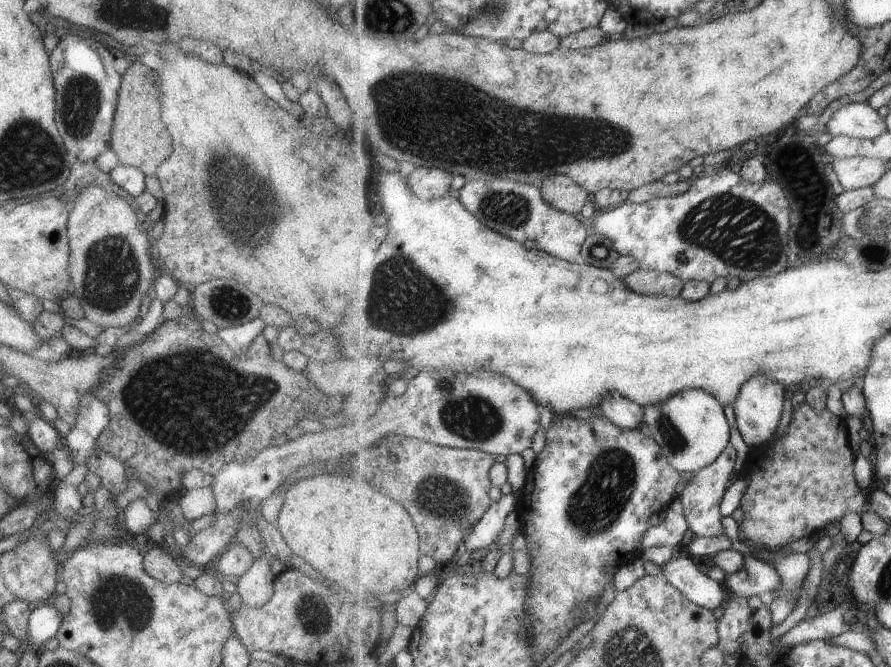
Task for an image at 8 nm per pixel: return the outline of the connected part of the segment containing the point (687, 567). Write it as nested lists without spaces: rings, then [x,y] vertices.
[[[679,556],[669,560],[662,566],[664,575],[673,586],[677,586],[687,598],[695,604],[715,610],[723,604],[725,600],[725,590],[723,586],[703,574],[697,564],[690,557]]]

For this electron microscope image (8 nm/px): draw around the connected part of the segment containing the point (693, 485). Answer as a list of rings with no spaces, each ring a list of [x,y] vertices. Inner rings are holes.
[[[729,445],[713,464],[702,468],[692,476],[691,480],[685,482],[684,490],[679,495],[681,502],[683,502],[690,530],[695,536],[715,538],[715,536],[725,534],[725,528],[721,522],[721,502],[723,502],[723,494],[730,486],[731,474],[733,474],[735,464],[737,464],[735,460],[737,460],[737,450]]]

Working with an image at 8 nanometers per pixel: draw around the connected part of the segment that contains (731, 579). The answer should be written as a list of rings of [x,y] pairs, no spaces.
[[[750,554],[743,557],[745,564],[739,572],[725,578],[728,589],[737,596],[751,598],[765,592],[775,592],[781,588],[783,578],[779,572],[765,561]]]

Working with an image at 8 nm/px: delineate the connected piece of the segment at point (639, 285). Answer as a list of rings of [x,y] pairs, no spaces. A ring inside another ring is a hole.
[[[639,269],[629,276],[626,276],[627,286],[641,294],[655,294],[655,296],[680,297],[683,294],[684,280],[669,272],[659,270]]]

